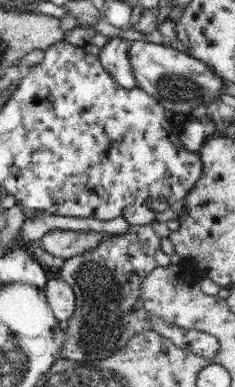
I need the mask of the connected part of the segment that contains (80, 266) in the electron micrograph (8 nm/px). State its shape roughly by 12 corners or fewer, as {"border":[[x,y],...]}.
{"border":[[131,225],[64,259],[60,358],[96,363],[144,328],[210,359],[211,334],[153,318],[140,285],[161,237]]}

